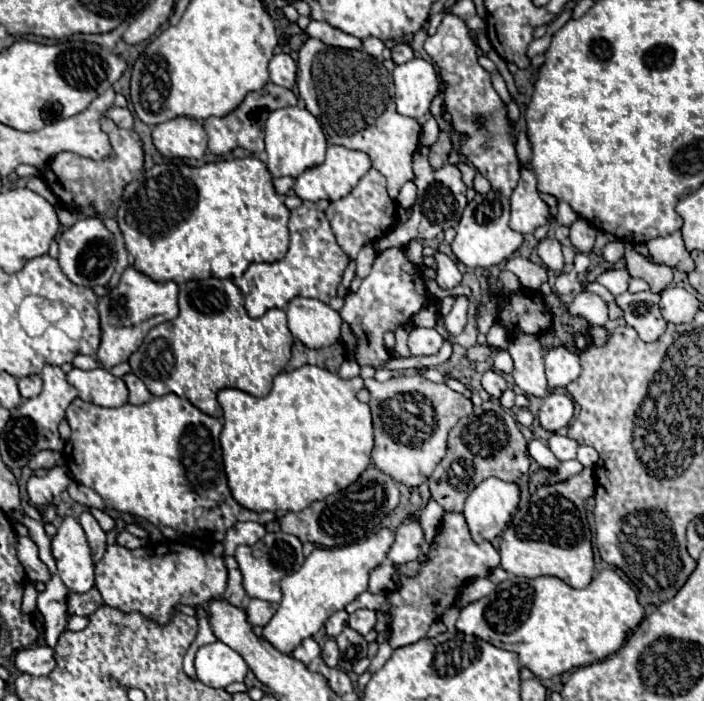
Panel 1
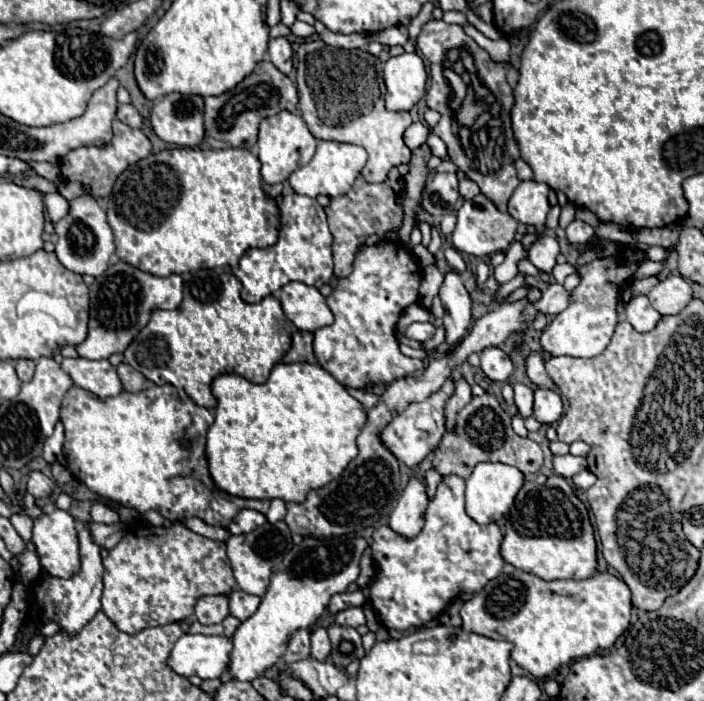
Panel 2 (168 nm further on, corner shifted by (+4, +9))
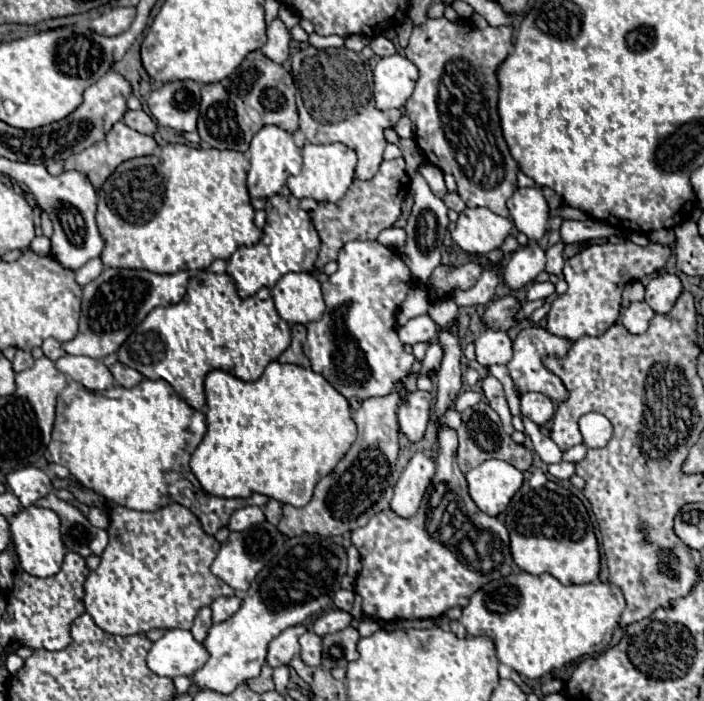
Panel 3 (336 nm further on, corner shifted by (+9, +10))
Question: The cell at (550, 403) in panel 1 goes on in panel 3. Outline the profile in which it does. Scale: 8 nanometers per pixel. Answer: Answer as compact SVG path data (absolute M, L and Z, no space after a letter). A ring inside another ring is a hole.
M526 392L520 396L520 414L522 418L530 418L538 426L544 426L548 420L552 420L554 406L544 394Z

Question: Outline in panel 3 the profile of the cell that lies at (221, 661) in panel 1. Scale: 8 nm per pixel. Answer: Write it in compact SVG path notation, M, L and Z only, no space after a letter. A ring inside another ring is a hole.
M166 630L160 640L156 640L148 652L148 668L166 678L190 676L198 666L206 662L206 650L194 640L188 630Z

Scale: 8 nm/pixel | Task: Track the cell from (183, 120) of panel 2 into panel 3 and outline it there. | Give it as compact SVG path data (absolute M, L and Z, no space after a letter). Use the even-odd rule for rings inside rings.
M174 80L166 82L162 88L154 90L148 98L148 108L160 126L174 128L178 134L194 132L200 108L200 84L194 80Z

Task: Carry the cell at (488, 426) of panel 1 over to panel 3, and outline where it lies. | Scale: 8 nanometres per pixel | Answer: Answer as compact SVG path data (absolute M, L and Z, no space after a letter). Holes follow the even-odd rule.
M480 402L472 408L466 408L462 412L462 426L458 428L458 440L460 440L460 446L458 446L458 454L456 454L456 460L458 460L458 466L460 470L466 474L468 470L476 468L478 464L482 464L484 460L490 460L490 458L498 458L498 460L504 460L512 466L516 466L518 470L528 470L530 464L532 464L532 452L522 446L522 444L516 444L504 430L502 430L502 422L498 418L498 414L486 404L486 402Z

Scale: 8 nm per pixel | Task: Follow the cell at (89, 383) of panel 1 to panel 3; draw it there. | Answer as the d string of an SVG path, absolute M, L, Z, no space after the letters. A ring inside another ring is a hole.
M66 354L60 360L56 360L56 368L68 374L72 380L80 382L84 388L94 390L94 392L108 390L114 384L114 376L104 366L104 362L88 358L88 356Z

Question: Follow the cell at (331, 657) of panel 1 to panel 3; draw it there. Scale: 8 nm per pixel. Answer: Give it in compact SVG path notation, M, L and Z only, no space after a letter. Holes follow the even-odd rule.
M306 632L300 636L300 658L308 666L318 666L322 660L322 638L314 632Z

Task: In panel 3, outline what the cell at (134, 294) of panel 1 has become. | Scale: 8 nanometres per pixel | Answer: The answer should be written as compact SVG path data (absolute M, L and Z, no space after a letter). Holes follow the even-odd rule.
M106 268L94 282L84 286L80 330L76 338L64 342L62 348L68 354L82 354L96 360L114 354L152 308L178 304L184 298L188 278L190 274L186 270L176 274L154 274L148 270Z

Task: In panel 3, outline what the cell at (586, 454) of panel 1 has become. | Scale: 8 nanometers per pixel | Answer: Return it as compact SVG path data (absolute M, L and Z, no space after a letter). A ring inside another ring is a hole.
M580 444L580 446L574 446L574 448L570 448L570 450L566 450L564 452L564 460L566 462L580 462L580 460L584 460L584 456L586 456L586 446L584 444Z

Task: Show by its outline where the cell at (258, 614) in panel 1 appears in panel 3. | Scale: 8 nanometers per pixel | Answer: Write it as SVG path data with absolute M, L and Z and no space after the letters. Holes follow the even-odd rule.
M222 596L222 598L216 598L212 604L210 604L210 610L212 610L212 622L218 624L218 622L224 622L226 618L230 618L230 614L234 614L234 610L238 610L240 606L240 598L238 596Z

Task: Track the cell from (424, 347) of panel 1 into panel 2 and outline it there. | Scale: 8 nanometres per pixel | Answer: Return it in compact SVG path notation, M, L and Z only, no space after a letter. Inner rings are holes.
M411 323L411 325L407 327L405 335L407 335L409 339L415 339L415 341L419 341L419 343L425 343L425 341L429 341L429 339L435 335L435 327L433 327L431 323Z

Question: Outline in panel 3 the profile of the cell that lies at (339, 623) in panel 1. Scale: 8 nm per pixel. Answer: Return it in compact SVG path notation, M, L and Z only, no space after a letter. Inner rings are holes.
M338 590L338 592L334 594L334 604L336 604L340 610L350 612L350 610L352 610L352 604L354 604L354 592L352 592L352 590Z

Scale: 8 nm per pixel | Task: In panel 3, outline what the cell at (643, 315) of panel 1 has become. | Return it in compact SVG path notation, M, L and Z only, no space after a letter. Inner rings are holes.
M632 302L622 314L622 324L626 326L628 332L642 334L646 332L652 316L654 316L654 310L646 302Z

